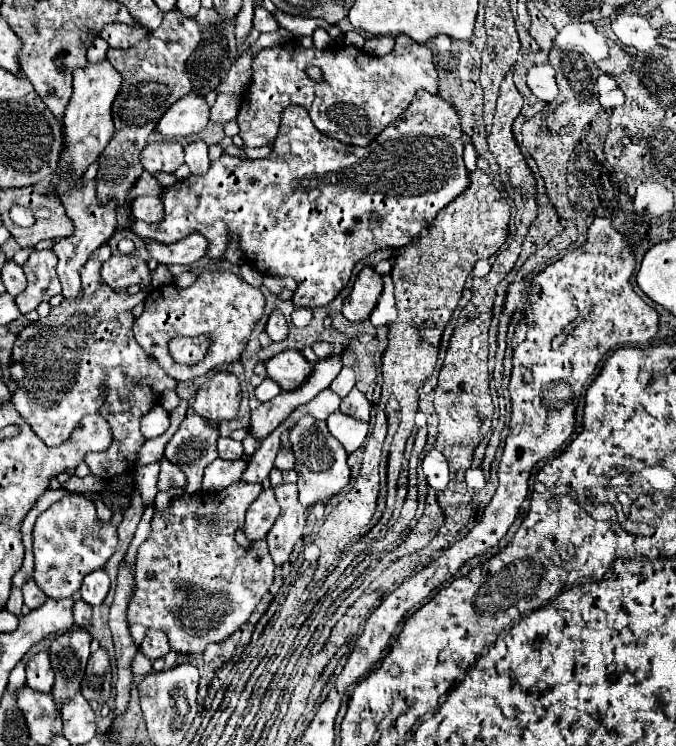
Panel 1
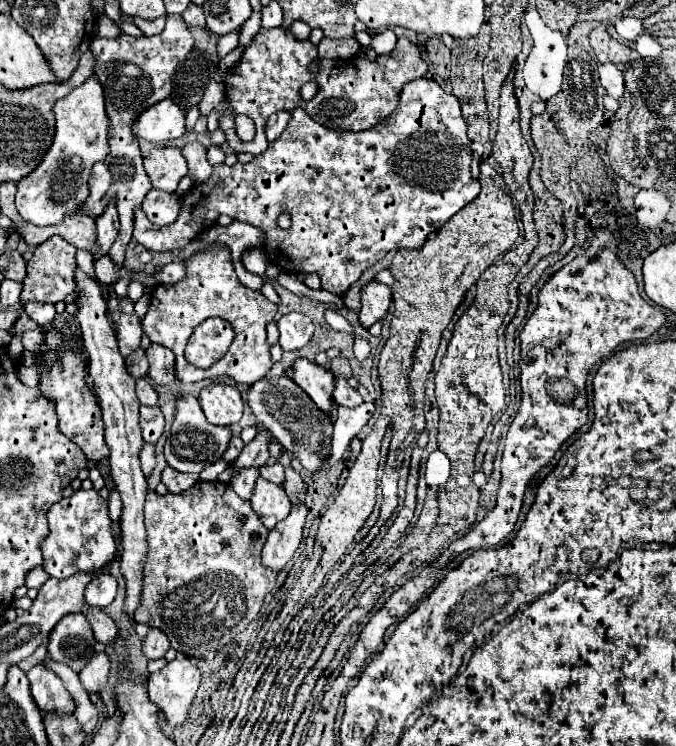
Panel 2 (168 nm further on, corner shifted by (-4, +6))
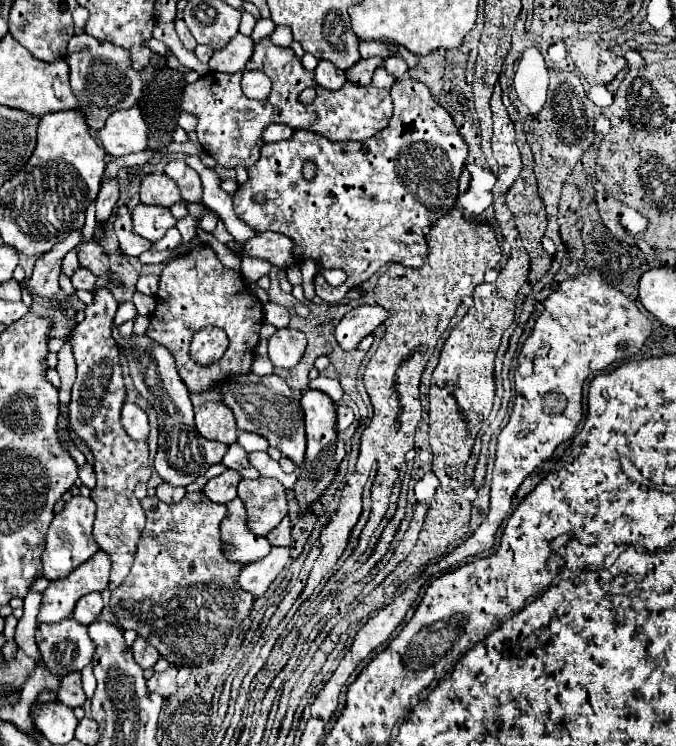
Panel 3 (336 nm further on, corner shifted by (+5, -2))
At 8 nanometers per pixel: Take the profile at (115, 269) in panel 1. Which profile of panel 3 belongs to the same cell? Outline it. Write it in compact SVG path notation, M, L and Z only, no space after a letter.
M78 266L76 270L74 270L74 274L72 274L72 286L76 288L76 290L92 290L94 288L94 282L96 282L96 276L88 270L88 268L84 268L84 266Z

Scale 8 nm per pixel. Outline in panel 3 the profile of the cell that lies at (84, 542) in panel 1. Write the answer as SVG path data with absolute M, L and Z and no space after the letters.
M72 496L70 502L66 502L64 510L54 516L48 534L46 534L46 548L42 552L42 564L44 564L44 578L56 580L62 576L68 576L74 568L90 560L100 546L96 540L92 540L92 522L94 522L96 504L86 496Z

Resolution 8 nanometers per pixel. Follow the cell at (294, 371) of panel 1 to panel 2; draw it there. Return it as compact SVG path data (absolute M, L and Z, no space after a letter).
M297 358L289 370L289 376L295 380L297 386L301 386L307 392L307 396L323 412L331 412L333 388L335 388L335 376L331 370L315 364L307 358Z

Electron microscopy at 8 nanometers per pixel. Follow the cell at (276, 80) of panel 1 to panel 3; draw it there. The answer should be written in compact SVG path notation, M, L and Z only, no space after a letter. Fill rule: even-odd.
M264 38L264 40L260 40L258 44L256 44L256 48L254 48L254 54L252 54L252 58L248 60L248 64L246 64L246 70L260 70L260 72L264 72L270 80L272 80L272 92L268 94L268 98L266 100L250 100L248 96L244 96L244 92L242 92L242 88L240 88L240 78L242 78L242 72L236 72L236 74L222 74L222 72L208 72L206 76L202 76L198 82L194 82L194 84L188 84L186 88L184 88L184 94L182 94L182 98L180 98L180 110L182 112L188 112L188 114L194 114L196 118L198 118L198 124L196 124L196 134L198 134L198 142L202 144L202 148L220 164L220 166L224 166L224 168L236 168L236 166L244 166L244 168L250 168L252 164L256 164L256 160L258 160L258 154L260 154L260 146L264 144L264 140L262 140L262 132L264 132L264 128L268 126L268 124L272 124L272 122L276 122L276 124L286 124L286 126L290 126L290 128L294 128L294 130L312 130L312 132L316 132L316 134L320 134L320 136L324 136L324 138L328 138L328 140L332 140L332 142L364 142L364 140L368 140L368 138L372 138L374 134L378 134L380 130L384 130L386 126L388 126L388 122L390 122L390 118L392 118L392 98L390 98L390 86L394 84L394 78L384 70L384 68L376 68L376 72L374 72L374 80L372 80L372 84L368 84L368 86L356 86L356 84L350 84L350 82L346 82L340 90L326 90L326 88L320 88L320 86L316 86L314 84L314 74L312 72L308 72L308 70L304 70L304 66L300 64L300 60L292 54L292 50L290 48L280 48L280 46L274 46L268 38ZM308 86L316 86L316 98L314 98L314 102L312 104L302 104L300 100L298 100L298 96L300 96L300 92L304 90L304 88L308 88Z

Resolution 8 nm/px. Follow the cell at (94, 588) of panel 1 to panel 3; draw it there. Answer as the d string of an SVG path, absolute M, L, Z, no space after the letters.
M92 592L92 594L84 596L84 598L80 598L80 602L76 604L72 616L74 616L76 622L88 626L88 624L92 624L94 620L98 620L98 616L100 616L100 612L102 612L102 606L104 606L104 604L102 604L102 596L100 596L98 592Z

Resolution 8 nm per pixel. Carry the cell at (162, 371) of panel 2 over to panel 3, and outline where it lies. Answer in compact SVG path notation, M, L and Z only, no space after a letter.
M114 328L114 340L122 346L128 370L132 376L132 382L136 390L154 404L154 410L158 414L158 430L160 430L160 448L154 458L154 468L160 474L160 478L172 486L188 486L192 480L202 476L212 464L218 464L224 458L224 452L228 450L220 442L210 442L202 438L194 428L194 412L188 388L182 384L174 356L162 346L156 344L152 338L144 336L130 336L128 340L120 336L120 332Z

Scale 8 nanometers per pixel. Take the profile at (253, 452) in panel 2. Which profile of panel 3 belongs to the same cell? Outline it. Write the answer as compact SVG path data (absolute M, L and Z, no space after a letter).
M226 470L224 474L212 478L206 486L204 486L204 494L212 500L212 502L220 502L220 504L228 504L230 500L236 498L236 486L240 482L240 474L234 470Z

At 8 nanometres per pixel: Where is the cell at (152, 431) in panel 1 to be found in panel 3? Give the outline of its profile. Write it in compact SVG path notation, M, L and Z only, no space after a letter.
M132 402L122 406L122 426L134 440L148 440L148 416L140 406Z

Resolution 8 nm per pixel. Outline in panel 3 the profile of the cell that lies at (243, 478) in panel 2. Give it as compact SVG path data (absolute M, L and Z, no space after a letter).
M234 498L226 508L226 518L220 524L222 552L226 560L246 566L264 558L270 552L270 544L266 538L258 538L246 528L246 510L242 500Z

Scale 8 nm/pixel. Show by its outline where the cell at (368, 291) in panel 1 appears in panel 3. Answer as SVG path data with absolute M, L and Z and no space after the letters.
M358 306L350 310L336 326L336 342L342 350L354 350L360 340L372 334L384 320L388 312L382 306Z

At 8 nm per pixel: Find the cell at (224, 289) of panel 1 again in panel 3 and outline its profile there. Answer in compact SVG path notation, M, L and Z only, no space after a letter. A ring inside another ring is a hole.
M200 244L186 254L172 258L164 266L156 300L158 306L150 316L150 328L146 334L174 354L178 374L190 392L206 392L212 384L218 384L226 376L250 372L254 350L260 340L258 332L264 324L264 308L238 270L226 268L208 244ZM206 326L222 328L230 340L230 348L218 364L202 366L190 358L190 342L194 332Z

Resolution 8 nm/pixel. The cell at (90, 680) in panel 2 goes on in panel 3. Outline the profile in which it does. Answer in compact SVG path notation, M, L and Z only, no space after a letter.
M72 672L72 674L62 676L56 694L58 694L58 700L70 708L84 706L86 696L84 696L82 684L80 684L80 672Z

